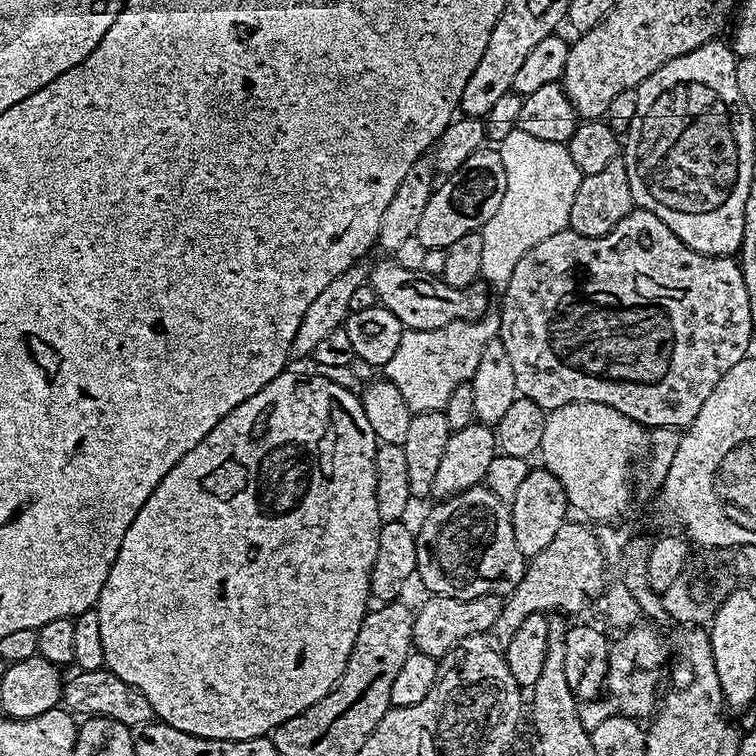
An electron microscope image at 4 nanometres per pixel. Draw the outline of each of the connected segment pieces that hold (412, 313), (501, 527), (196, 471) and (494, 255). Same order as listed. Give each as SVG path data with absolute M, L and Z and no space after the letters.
M395 262L380 264L370 272L370 283L376 291L377 301L396 300L403 292L408 292L408 312L401 314L400 319L382 304L369 309L354 311L344 322L343 328L348 333L355 357L364 360L370 368L387 367L398 350L401 334L405 329L434 330L453 324L455 320L475 322L485 315L488 308L488 296L480 286L471 288L451 288L439 278L429 278L420 272L411 272Z
M487 486L468 488L457 496L433 503L433 508L424 516L416 533L415 575L425 584L431 595L469 600L483 596L508 597L523 578L526 557L514 542L512 513L505 501L497 498Z
M288 370L281 372L278 378L274 378L266 386L262 386L262 390L258 390L258 394L246 398L238 407L230 410L230 414L226 414L226 418L222 418L222 422L218 422L218 426L214 426L214 430L210 430L210 434L206 434L206 438L202 438L202 442L198 442L198 446L194 446L194 450L190 450L190 454L186 454L186 458L179 460L174 466L174 470L170 470L170 474L166 474L166 478L162 478L162 482L158 482L154 494L150 494L150 498L146 498L146 502L142 506L142 510L138 510L134 522L130 522L130 530L126 530L126 538L122 538L118 558L114 558L114 566L110 566L106 586L102 586L100 603L94 609L98 614L98 622L102 622L102 650L108 671L113 672L118 678L122 678L122 682L130 682L130 686L134 686L146 696L146 702L150 702L152 707L152 715L159 723L169 724L174 726L174 730L182 730L186 734L194 734L207 740L249 740L259 736L268 736L282 722L286 722L290 718L302 714L302 710L314 706L314 702L323 698L340 681L340 675L344 672L354 642L358 638L358 630L364 621L364 614L370 608L368 583L370 582L370 570L374 566L374 554L378 554L378 534L382 523L378 518L376 475L374 474L374 458L378 441L374 430L370 428L369 419L364 413L361 397L356 392L354 394L340 384L331 384L324 376L312 376L309 380L299 380L298 377L291 376L290 373L291 371Z
M509 138L499 141L498 151L502 166L506 166L506 195L498 214L486 222L482 238L481 277L492 284L503 286L510 282L518 258L526 254L538 242L558 234L568 227L570 206L574 206L574 194L582 179L578 166L570 158L567 147L554 142L542 142L527 138Z

